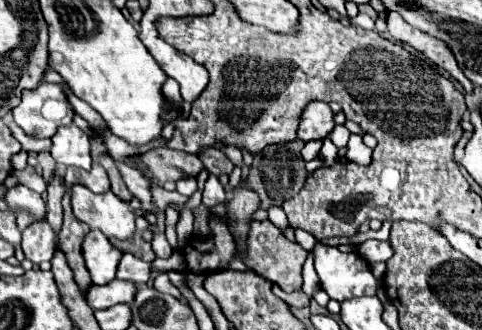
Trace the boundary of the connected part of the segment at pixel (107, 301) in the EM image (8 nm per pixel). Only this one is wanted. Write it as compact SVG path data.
M116 278L104 286L90 284L88 290L84 292L84 298L92 310L102 310L120 302L130 304L130 300L134 300L134 294L136 294L136 284Z

